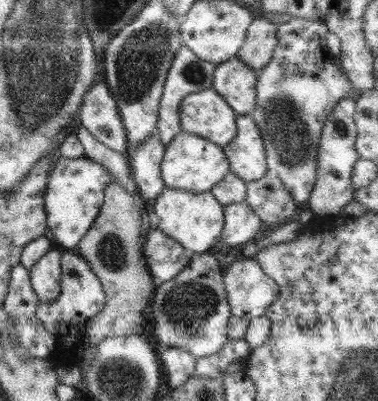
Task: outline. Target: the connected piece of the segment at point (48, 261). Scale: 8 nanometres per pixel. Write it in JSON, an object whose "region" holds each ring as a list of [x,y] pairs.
{"region":[[[62,249],[46,252],[30,270],[31,286],[38,302],[56,300],[60,293],[60,258]]]}

